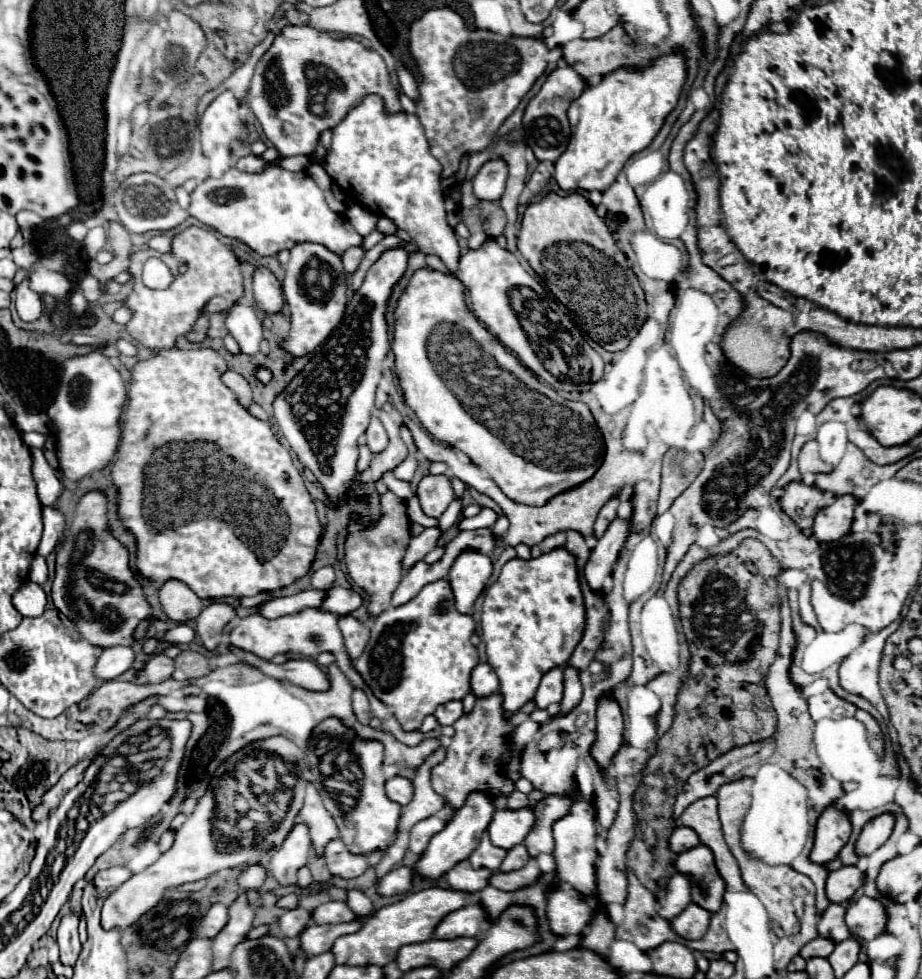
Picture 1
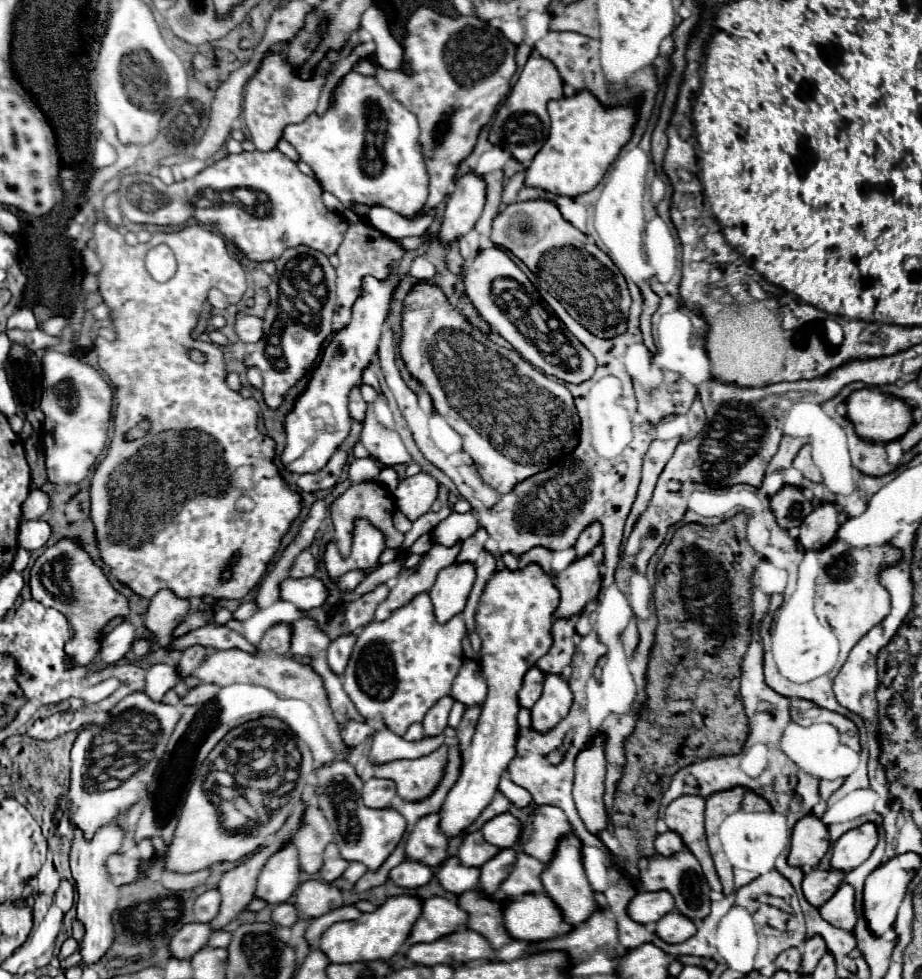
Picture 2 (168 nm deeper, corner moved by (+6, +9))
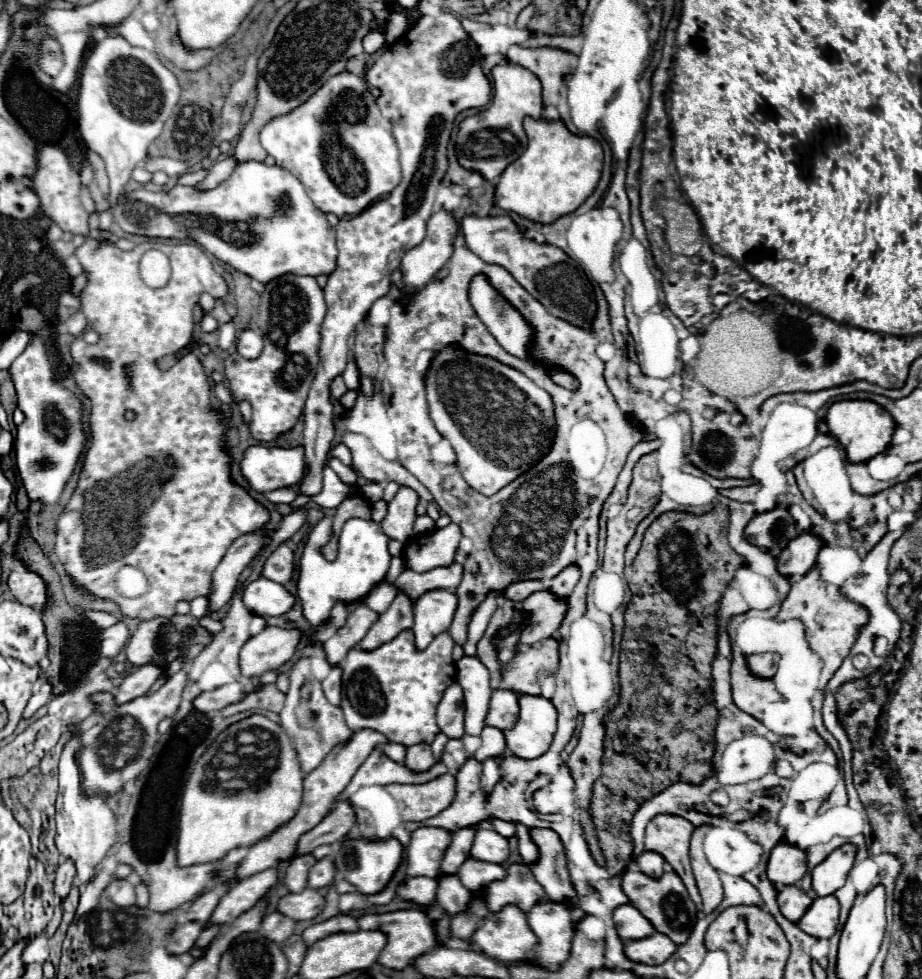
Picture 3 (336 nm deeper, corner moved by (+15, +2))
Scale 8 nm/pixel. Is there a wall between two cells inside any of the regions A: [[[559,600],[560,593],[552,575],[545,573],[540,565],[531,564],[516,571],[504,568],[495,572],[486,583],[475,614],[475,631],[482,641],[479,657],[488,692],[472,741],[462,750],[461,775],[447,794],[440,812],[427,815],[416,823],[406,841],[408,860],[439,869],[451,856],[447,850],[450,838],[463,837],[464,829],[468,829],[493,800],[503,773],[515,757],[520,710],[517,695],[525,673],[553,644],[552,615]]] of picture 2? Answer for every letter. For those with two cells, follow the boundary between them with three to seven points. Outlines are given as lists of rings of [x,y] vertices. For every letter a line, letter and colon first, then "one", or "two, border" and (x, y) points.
A: two, border (438, 813), (440, 816), (439, 826), (449, 838)

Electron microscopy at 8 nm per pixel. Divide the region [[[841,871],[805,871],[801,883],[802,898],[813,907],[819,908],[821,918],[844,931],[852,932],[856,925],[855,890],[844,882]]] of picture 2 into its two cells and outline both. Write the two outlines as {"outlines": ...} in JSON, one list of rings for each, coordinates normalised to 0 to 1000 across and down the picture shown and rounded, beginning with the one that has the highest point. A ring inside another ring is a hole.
{"outlines":[[[[889,887],[875,889],[869,902],[869,916],[882,926],[888,927],[903,916],[910,904],[915,901],[915,897],[916,893],[912,890],[895,890]]],[[[919,901],[912,902],[899,920],[888,926],[890,938],[915,951],[924,952],[928,945],[927,909]]]]}

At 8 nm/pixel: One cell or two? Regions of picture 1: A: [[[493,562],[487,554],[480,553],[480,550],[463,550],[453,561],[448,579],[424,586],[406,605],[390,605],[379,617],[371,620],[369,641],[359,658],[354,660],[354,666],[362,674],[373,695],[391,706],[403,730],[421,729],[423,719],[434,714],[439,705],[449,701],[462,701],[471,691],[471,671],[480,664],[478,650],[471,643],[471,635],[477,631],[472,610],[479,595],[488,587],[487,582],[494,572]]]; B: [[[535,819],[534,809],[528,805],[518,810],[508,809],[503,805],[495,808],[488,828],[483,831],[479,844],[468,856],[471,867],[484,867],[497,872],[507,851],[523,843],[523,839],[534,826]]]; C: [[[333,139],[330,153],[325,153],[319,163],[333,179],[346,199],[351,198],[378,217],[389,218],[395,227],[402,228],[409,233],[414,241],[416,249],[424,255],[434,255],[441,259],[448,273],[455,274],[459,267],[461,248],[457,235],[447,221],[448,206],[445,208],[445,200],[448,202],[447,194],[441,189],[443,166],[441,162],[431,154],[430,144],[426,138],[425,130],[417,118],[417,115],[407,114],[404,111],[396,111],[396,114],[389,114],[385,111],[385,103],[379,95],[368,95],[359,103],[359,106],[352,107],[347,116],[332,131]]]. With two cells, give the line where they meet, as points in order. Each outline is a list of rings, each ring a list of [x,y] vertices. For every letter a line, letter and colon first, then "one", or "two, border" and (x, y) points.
A: two, border (448, 579), (451, 593), (454, 596), (455, 607), (462, 613), (471, 614)
B: two, border (486, 831), (490, 841), (506, 851)
C: one

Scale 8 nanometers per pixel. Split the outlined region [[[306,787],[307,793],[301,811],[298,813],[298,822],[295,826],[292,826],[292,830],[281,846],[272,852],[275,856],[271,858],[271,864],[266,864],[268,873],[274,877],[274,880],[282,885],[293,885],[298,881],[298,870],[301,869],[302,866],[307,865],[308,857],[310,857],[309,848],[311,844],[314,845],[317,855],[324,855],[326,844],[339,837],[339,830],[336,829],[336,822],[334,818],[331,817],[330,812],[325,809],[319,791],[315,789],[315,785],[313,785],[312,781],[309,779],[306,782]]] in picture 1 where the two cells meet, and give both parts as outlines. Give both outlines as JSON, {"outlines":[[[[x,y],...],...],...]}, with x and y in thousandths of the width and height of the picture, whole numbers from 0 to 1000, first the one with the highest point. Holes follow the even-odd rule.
{"outlines":[[[[333,797],[332,804],[333,810],[326,828],[323,830],[323,838],[333,843],[343,872],[351,873],[354,862],[368,855],[368,848],[364,847],[362,836],[352,826],[346,808],[342,806],[337,797]]],[[[323,838],[305,864],[295,870],[298,874],[294,883],[289,883],[291,892],[306,904],[321,902],[323,889],[333,884],[337,862],[333,843]]]]}

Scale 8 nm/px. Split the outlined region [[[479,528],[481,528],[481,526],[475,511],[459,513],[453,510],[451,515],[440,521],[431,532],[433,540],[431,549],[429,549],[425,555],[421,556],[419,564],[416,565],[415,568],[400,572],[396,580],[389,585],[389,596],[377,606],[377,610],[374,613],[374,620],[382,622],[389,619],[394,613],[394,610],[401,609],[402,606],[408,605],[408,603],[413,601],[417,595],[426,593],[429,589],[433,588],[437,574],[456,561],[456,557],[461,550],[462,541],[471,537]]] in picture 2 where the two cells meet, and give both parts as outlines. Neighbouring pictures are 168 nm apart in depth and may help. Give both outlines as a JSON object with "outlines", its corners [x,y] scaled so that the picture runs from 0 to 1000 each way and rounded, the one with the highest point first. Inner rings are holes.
{"outlines":[[[[491,521],[489,526],[469,540],[469,552],[473,557],[492,558],[511,549],[520,539],[522,537],[515,522],[498,524]]],[[[501,554],[492,558],[469,556],[467,561],[457,568],[454,576],[448,581],[434,584],[430,592],[422,598],[422,609],[414,614],[406,626],[407,634],[418,634],[427,623],[443,618],[452,608],[462,606],[470,601],[474,586],[495,573]]]]}

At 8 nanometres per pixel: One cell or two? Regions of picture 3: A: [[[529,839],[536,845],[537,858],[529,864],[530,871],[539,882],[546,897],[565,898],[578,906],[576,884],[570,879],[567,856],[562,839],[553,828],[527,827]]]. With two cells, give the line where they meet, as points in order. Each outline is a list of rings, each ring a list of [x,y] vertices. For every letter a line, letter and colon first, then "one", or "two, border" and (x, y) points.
A: one

